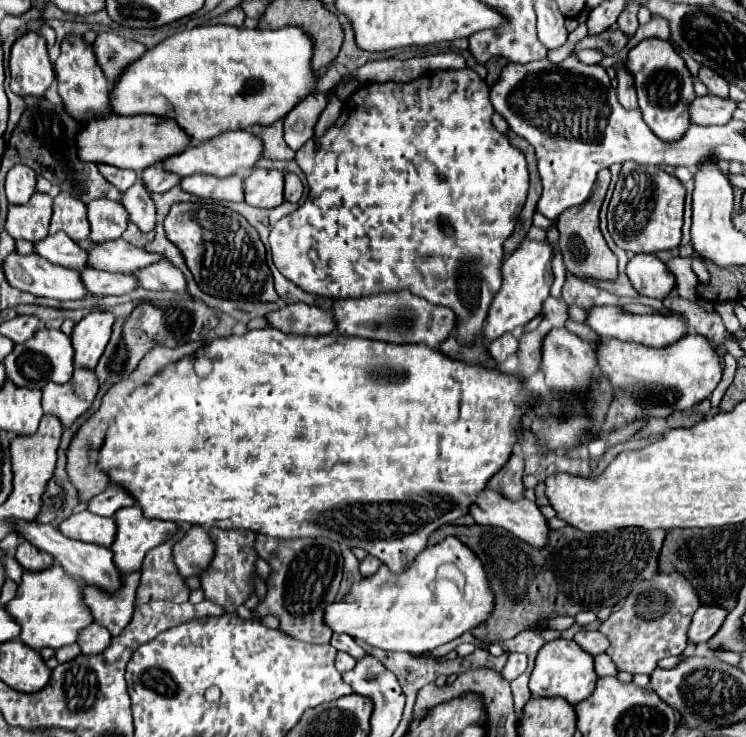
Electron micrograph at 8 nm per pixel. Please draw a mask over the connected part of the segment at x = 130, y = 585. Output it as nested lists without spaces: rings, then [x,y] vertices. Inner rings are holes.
[[[135,571],[131,575],[123,577],[123,587],[113,595],[107,595],[105,591],[83,585],[83,601],[89,607],[93,621],[109,629],[109,633],[115,637],[121,633],[121,629],[131,621],[133,607],[135,607],[135,591],[141,579],[141,571]]]

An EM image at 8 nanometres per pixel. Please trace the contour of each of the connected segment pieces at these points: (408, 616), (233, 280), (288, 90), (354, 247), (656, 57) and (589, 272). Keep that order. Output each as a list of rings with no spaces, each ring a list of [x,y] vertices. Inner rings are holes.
[[[445,537],[441,543],[425,547],[399,575],[389,571],[387,565],[381,565],[379,571],[375,571],[375,575],[355,581],[351,593],[347,593],[343,601],[331,603],[325,609],[325,623],[335,633],[347,633],[353,639],[361,639],[373,647],[385,651],[405,651],[421,655],[421,653],[431,653],[435,647],[445,645],[461,637],[465,631],[471,631],[481,623],[485,623],[493,607],[495,607],[495,595],[491,595],[487,571],[483,563],[479,563],[479,557],[471,553],[471,549],[463,545],[459,539]]]
[[[175,203],[163,225],[167,239],[181,249],[185,263],[203,293],[235,301],[279,301],[279,295],[273,287],[273,275],[265,261],[265,245],[261,243],[259,233],[249,225],[249,221],[243,219],[243,215],[217,203]]]
[[[231,25],[195,27],[167,37],[157,47],[149,49],[147,55],[131,63],[111,89],[111,107],[113,113],[119,115],[151,113],[171,117],[193,137],[193,141],[207,141],[233,129],[259,133],[255,127],[273,125],[315,91],[317,75],[311,67],[311,55],[311,35],[295,25],[281,29],[247,29]]]
[[[471,69],[435,71],[419,79],[413,79],[409,83],[387,81],[387,83],[361,85],[355,93],[351,93],[343,101],[339,119],[325,131],[325,135],[321,135],[321,139],[315,139],[315,137],[309,139],[295,153],[295,161],[305,173],[309,183],[309,199],[289,217],[283,217],[279,223],[275,223],[275,227],[271,229],[269,243],[271,243],[271,251],[275,253],[275,259],[273,259],[275,267],[281,271],[283,277],[293,281],[299,289],[313,295],[333,297],[333,299],[345,299],[345,297],[357,299],[365,295],[407,289],[413,295],[419,295],[431,303],[451,307],[459,319],[455,337],[461,343],[471,343],[473,339],[477,339],[481,335],[481,329],[477,327],[483,327],[491,299],[501,289],[501,281],[503,281],[501,265],[505,259],[503,243],[515,229],[515,223],[519,219],[519,213],[523,209],[527,189],[529,189],[529,173],[527,173],[527,163],[523,159],[523,151],[513,147],[509,139],[493,127],[491,123],[493,111],[495,109],[491,107],[491,101],[489,101],[487,83]],[[315,143],[321,143],[321,149],[315,149]]]
[[[651,37],[643,39],[629,51],[627,67],[635,75],[639,109],[643,113],[643,121],[647,123],[647,127],[663,141],[681,139],[683,131],[687,131],[687,127],[691,125],[689,105],[697,97],[693,91],[691,73],[681,55],[673,49],[669,41]]]
[[[603,169],[599,173],[595,185],[593,185],[591,197],[579,207],[569,207],[557,219],[557,227],[559,227],[559,233],[561,233],[559,247],[561,247],[561,253],[563,253],[565,267],[567,267],[569,273],[573,273],[577,277],[593,277],[593,279],[615,279],[617,277],[617,257],[607,247],[607,243],[603,239],[603,233],[599,229],[599,211],[601,211],[609,181],[611,181],[611,171]]]

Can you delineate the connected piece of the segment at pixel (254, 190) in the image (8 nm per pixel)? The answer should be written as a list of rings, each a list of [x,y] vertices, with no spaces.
[[[253,169],[243,181],[245,201],[251,207],[271,209],[283,203],[283,173],[277,169]]]

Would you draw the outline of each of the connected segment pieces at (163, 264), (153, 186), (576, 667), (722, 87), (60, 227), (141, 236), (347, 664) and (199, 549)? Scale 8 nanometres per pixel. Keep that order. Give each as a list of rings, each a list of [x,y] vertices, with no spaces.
[[[167,259],[153,263],[135,273],[139,279],[139,287],[151,291],[173,291],[173,293],[187,293],[185,275]]]
[[[157,165],[145,169],[141,179],[145,181],[145,185],[151,193],[165,193],[171,187],[179,185],[179,181],[181,181],[179,175],[171,175],[171,171],[163,171],[163,167],[157,167]]]
[[[555,639],[541,647],[535,661],[535,669],[531,673],[529,689],[535,697],[563,697],[571,705],[577,705],[593,693],[597,679],[599,677],[593,669],[593,657],[589,653],[585,653],[575,641]]]
[[[701,67],[697,77],[709,87],[709,93],[713,93],[717,97],[727,97],[729,95],[727,79],[723,79],[717,71],[711,71],[711,67]]]
[[[63,191],[53,201],[53,217],[51,217],[51,227],[49,227],[51,235],[55,235],[57,231],[65,231],[75,241],[89,239],[89,237],[73,237],[73,235],[89,235],[87,207],[79,199]]]
[[[129,223],[129,229],[123,235],[123,239],[129,241],[131,245],[135,245],[135,247],[145,247],[153,237],[155,237],[155,231],[143,233],[143,231],[139,231],[139,227],[135,227],[135,223]]]
[[[339,651],[339,653],[337,653],[335,667],[337,667],[341,673],[351,671],[351,667],[355,667],[355,663],[357,663],[357,661],[355,661],[351,655],[347,655],[347,653],[343,653],[343,651]]]
[[[191,527],[181,541],[173,545],[173,561],[183,577],[199,575],[213,557],[213,541],[203,527]]]

